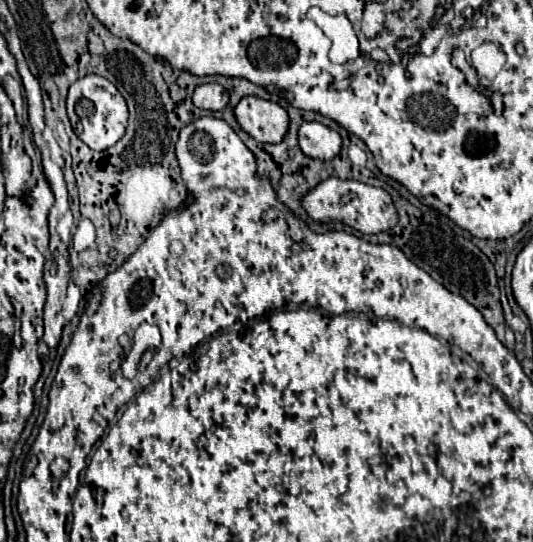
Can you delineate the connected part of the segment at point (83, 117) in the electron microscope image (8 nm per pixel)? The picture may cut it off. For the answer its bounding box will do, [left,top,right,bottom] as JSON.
[66,74,128,150]

